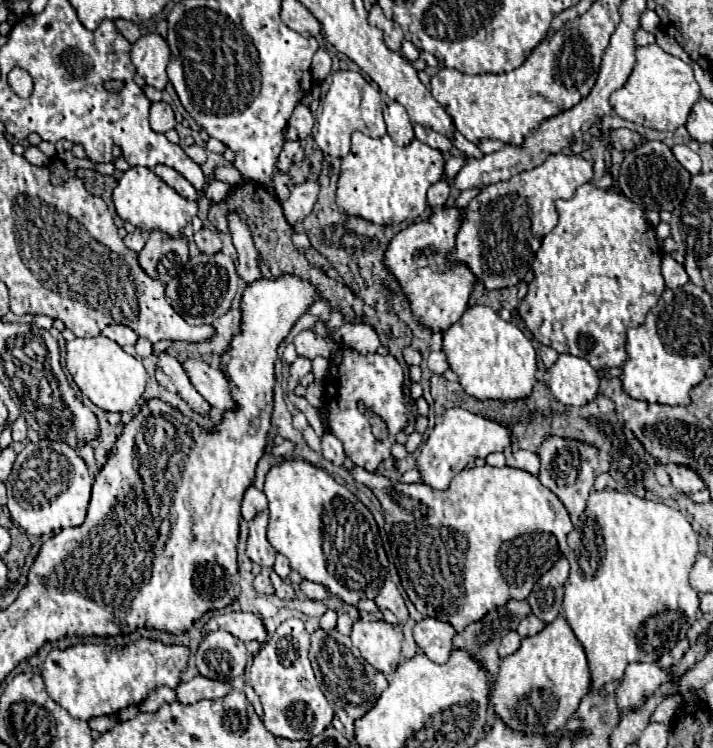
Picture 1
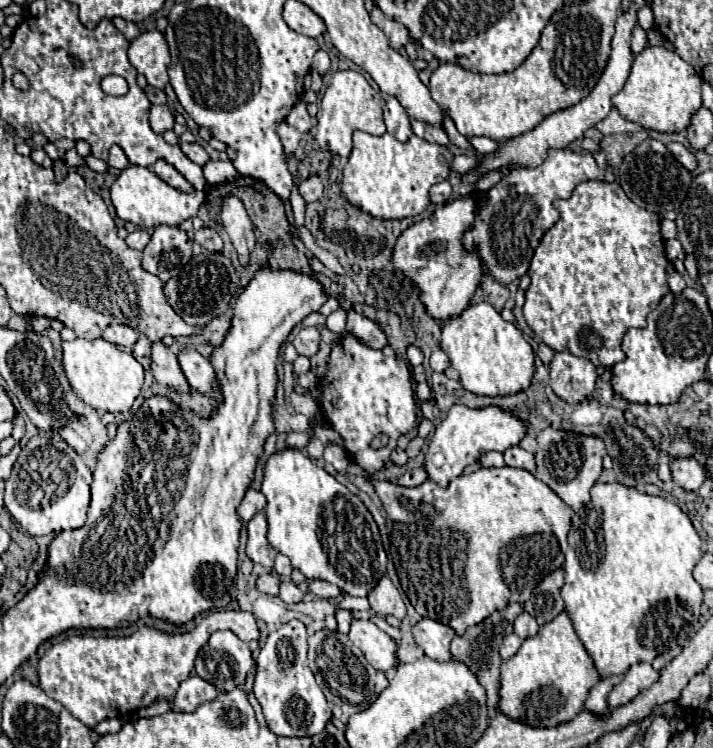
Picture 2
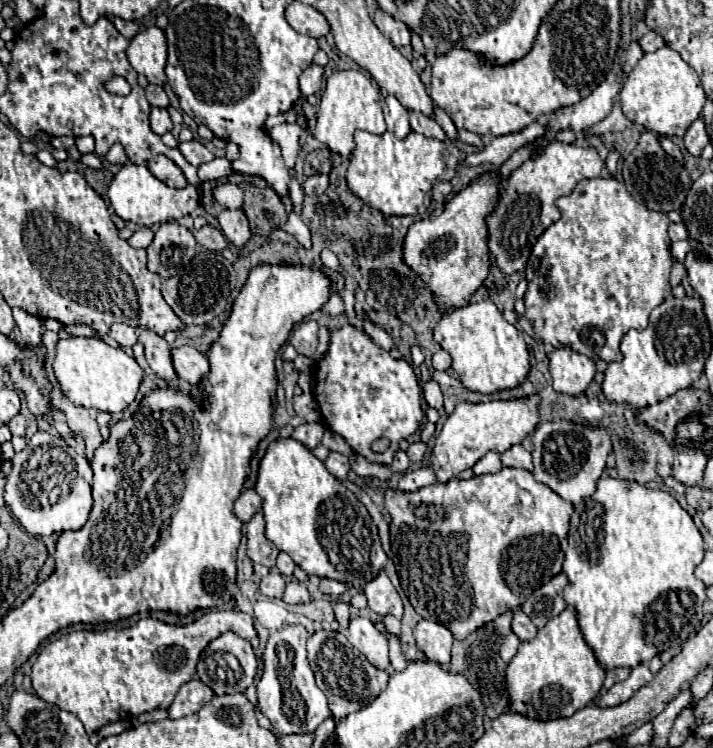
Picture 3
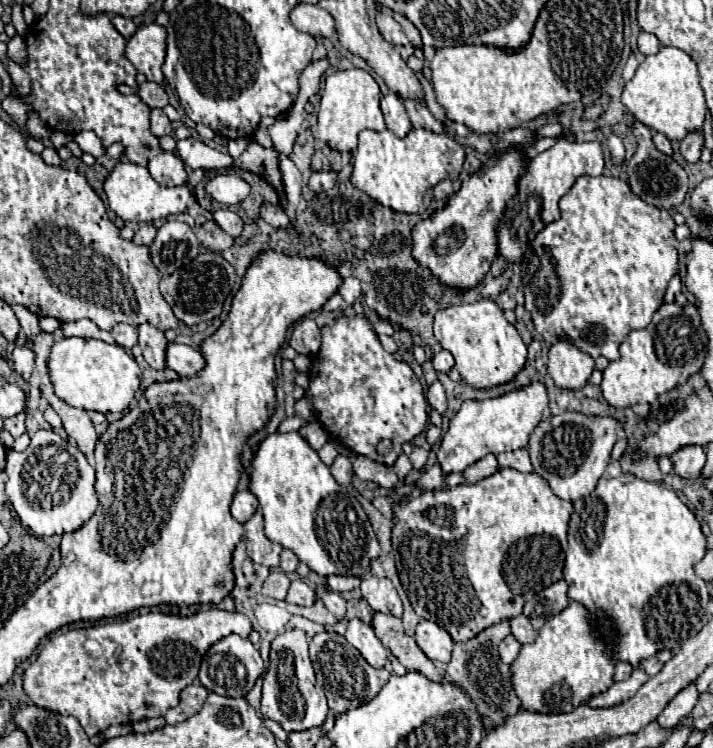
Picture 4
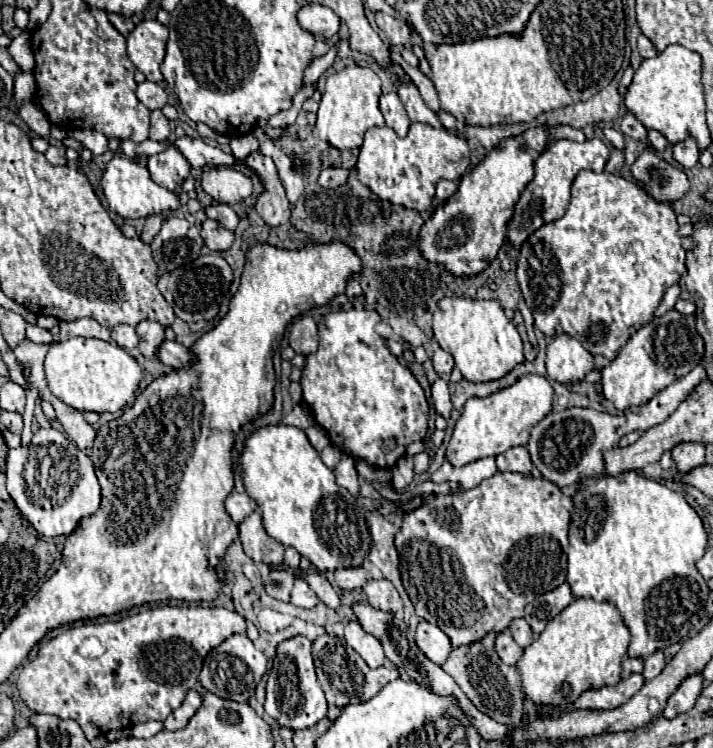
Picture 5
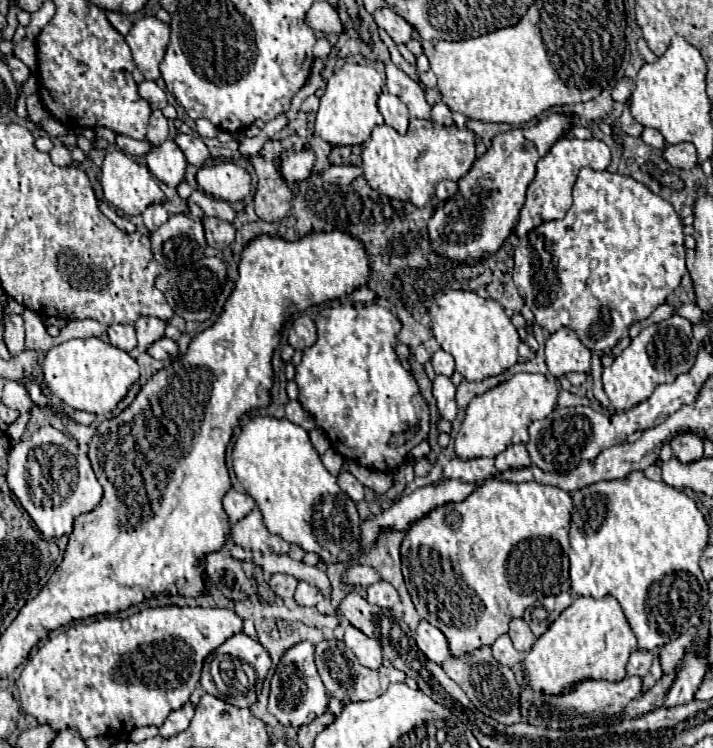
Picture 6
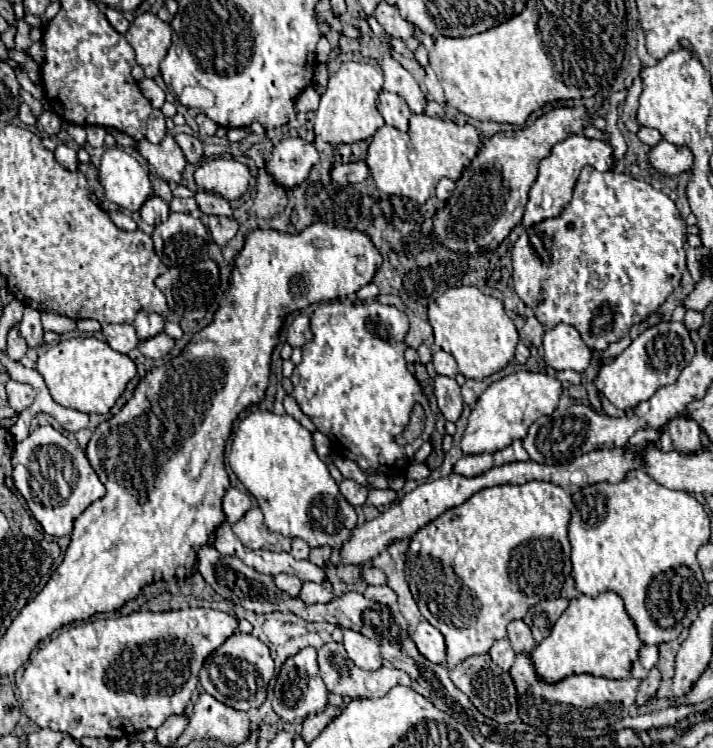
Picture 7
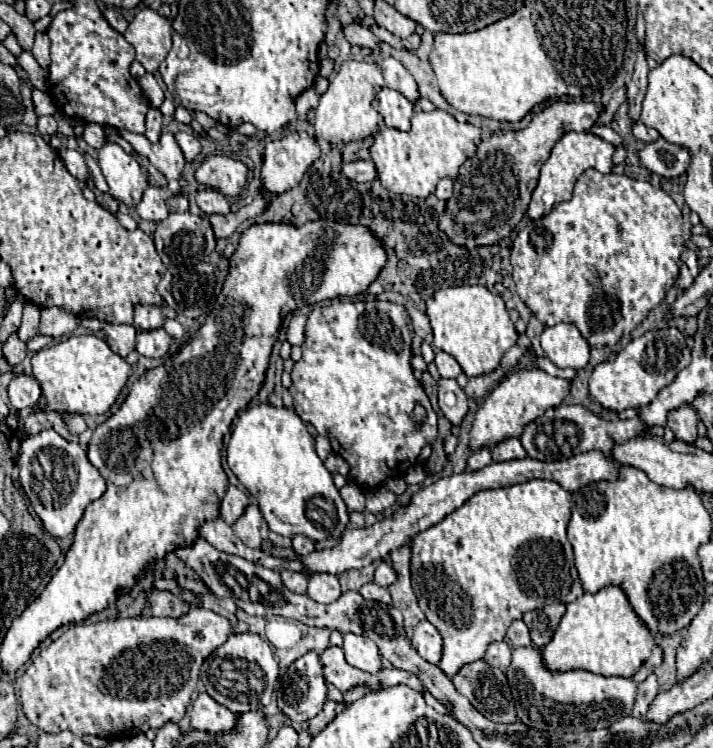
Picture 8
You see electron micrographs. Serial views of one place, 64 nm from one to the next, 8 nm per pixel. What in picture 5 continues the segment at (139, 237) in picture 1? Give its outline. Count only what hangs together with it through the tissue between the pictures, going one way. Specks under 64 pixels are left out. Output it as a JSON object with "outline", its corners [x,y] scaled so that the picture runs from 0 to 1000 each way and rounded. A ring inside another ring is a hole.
{"outline":[[[208,286],[208,289],[202,291],[202,307],[199,307],[196,318],[210,326],[213,318],[222,313],[222,307],[224,307],[224,302],[227,302],[230,294],[233,294],[230,286]]]}

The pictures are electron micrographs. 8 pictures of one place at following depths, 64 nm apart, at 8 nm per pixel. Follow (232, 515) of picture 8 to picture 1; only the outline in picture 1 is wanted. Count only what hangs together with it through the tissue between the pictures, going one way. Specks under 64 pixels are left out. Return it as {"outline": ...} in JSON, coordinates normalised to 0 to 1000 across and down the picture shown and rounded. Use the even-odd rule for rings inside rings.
{"outline":[[[351,650],[342,660],[342,668],[339,668],[339,693],[342,695],[353,695],[362,684],[373,682],[376,679],[376,668],[370,663],[370,658],[359,655],[356,650]]]}

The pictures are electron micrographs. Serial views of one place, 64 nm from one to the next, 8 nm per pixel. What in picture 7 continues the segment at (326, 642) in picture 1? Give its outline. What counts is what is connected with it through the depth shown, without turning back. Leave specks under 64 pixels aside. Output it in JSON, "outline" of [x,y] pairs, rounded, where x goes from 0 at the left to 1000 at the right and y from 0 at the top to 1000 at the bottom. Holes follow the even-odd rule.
{"outline":[[[460,858],[446,869],[446,888],[449,888],[449,901],[452,909],[457,914],[457,920],[463,925],[471,925],[477,930],[494,930],[494,933],[530,933],[539,930],[547,920],[553,920],[555,914],[564,917],[578,917],[578,906],[555,893],[541,893],[536,890],[533,896],[516,898],[516,896],[505,896],[494,888],[494,882],[485,877],[485,869],[480,861],[471,858]]]}

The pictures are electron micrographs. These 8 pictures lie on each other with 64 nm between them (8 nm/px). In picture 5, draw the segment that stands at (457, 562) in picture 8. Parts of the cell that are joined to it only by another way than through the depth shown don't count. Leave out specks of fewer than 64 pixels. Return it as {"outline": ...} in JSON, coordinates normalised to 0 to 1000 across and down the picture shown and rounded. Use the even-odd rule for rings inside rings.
{"outline":[[[696,631],[673,650],[645,660],[603,663],[595,676],[567,690],[561,711],[555,714],[564,765],[572,765],[575,775],[569,791],[583,821],[623,840],[637,866],[665,861],[687,845],[707,845],[715,829],[735,824],[738,807],[794,778],[794,737],[799,730],[797,710],[804,680],[802,666],[785,658],[780,647],[766,639],[718,631]]]}

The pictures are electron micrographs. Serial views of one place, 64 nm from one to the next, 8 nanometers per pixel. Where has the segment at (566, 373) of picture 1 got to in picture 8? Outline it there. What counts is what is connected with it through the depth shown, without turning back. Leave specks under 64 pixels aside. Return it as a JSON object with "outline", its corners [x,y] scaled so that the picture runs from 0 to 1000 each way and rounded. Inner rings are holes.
{"outline":[[[780,433],[763,439],[757,449],[760,468],[785,492],[819,492],[827,479],[827,463],[805,433]]]}

